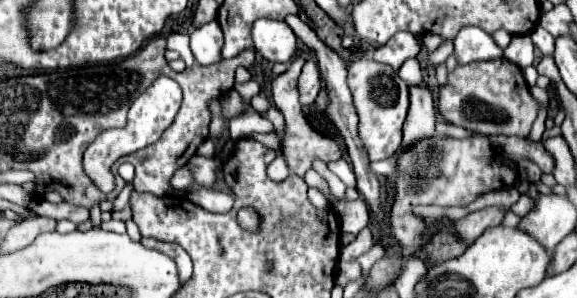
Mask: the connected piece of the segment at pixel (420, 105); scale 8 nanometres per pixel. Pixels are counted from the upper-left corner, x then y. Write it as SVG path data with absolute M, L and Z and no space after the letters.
M425 83L409 87L409 113L407 113L405 127L403 127L401 149L413 145L417 139L435 135L433 131L435 121L437 121L437 113L435 113L429 87Z

